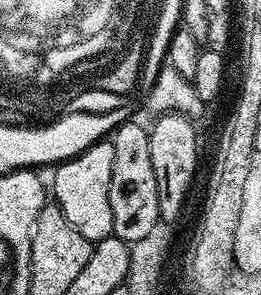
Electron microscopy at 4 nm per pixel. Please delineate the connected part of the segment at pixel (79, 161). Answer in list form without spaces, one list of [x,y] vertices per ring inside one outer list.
[[[101,139],[89,146],[84,153],[77,154],[63,162],[56,170],[52,181],[52,193],[60,204],[59,212],[63,220],[79,231],[85,238],[99,239],[109,232],[110,214],[108,212],[108,187],[112,174],[113,142]]]

